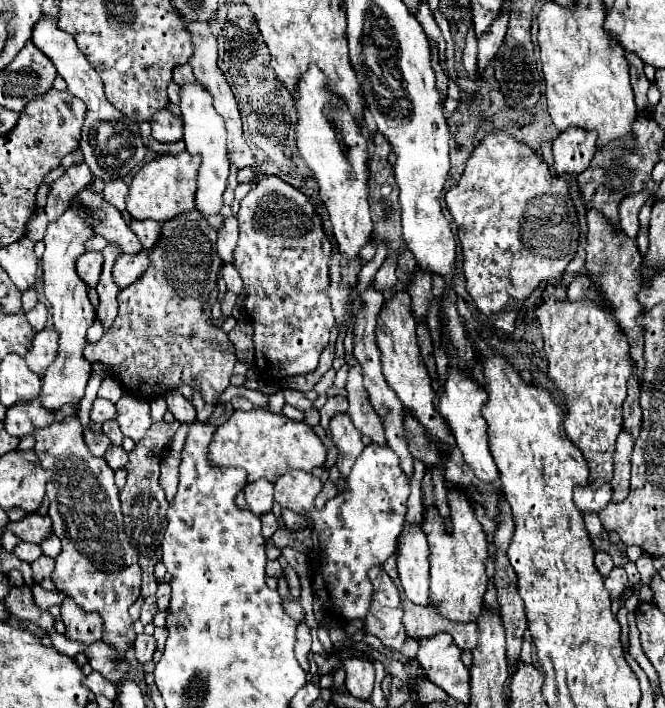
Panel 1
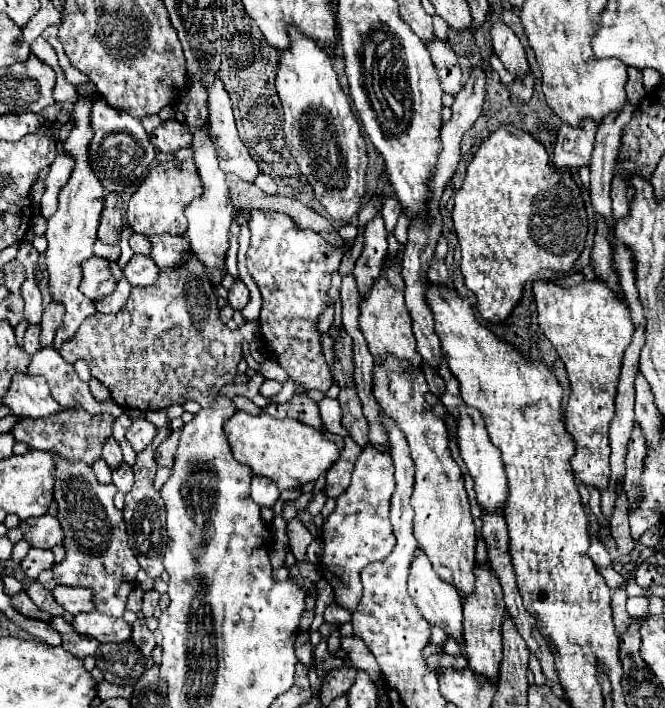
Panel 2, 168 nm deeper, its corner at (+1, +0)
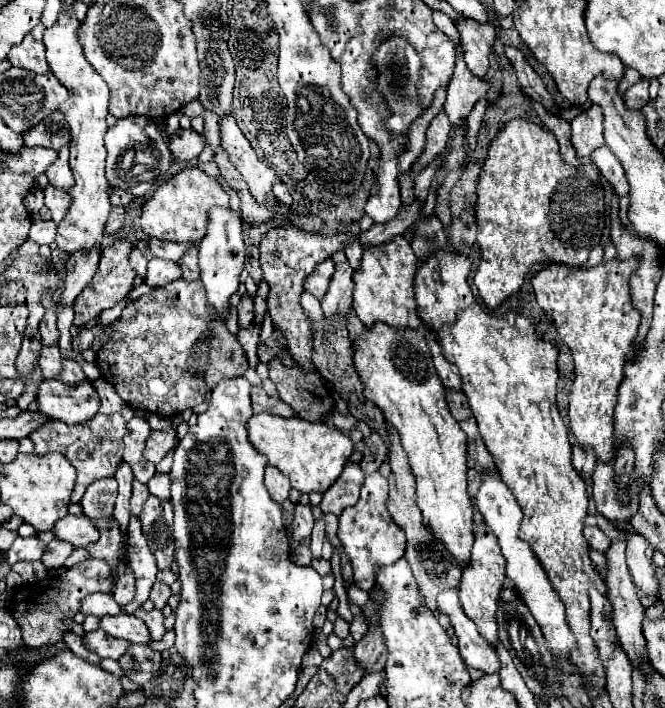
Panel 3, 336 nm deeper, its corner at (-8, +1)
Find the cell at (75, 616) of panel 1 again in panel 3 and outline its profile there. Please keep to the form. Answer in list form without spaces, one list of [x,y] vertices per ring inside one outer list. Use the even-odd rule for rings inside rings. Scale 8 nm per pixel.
[[[117,614],[117,616],[103,616],[99,622],[99,628],[109,632],[109,636],[123,638],[129,642],[139,642],[139,644],[149,644],[149,630],[147,626],[131,614]]]

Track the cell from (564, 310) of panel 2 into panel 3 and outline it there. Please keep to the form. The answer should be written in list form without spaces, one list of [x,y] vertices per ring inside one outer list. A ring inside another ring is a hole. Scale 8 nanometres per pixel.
[[[605,262],[587,270],[569,270],[563,264],[551,264],[533,276],[537,304],[551,316],[561,340],[571,348],[575,362],[575,382],[569,394],[569,420],[577,446],[593,448],[601,462],[611,462],[615,456],[615,404],[619,384],[623,382],[627,354],[637,336],[639,312],[629,300],[629,272],[633,264]]]

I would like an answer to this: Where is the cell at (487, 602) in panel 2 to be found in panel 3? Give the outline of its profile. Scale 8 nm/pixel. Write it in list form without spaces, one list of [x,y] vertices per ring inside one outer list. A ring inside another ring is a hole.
[[[475,524],[475,544],[471,550],[471,564],[469,568],[463,570],[461,576],[461,584],[459,584],[459,592],[461,592],[461,606],[465,610],[465,614],[477,624],[479,632],[483,634],[483,638],[495,648],[499,642],[499,628],[497,628],[497,604],[501,600],[501,590],[503,590],[503,580],[505,580],[505,558],[501,556],[501,548],[497,544],[497,538],[493,536],[493,532],[489,532],[489,528],[485,528],[485,524],[477,526]]]

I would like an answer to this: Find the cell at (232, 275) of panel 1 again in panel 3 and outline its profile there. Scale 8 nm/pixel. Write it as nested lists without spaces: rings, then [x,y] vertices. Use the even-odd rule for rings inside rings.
[[[241,294],[241,300],[237,304],[237,314],[239,314],[239,326],[249,328],[253,324],[253,298],[251,294]]]

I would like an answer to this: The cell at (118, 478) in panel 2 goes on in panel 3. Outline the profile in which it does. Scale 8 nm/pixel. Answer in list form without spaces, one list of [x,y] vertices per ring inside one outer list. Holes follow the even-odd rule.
[[[133,480],[133,496],[131,496],[131,512],[133,512],[135,516],[139,516],[139,514],[141,514],[141,508],[143,508],[143,504],[145,504],[147,496],[149,496],[149,488],[147,488],[147,484],[141,484],[139,480]]]

